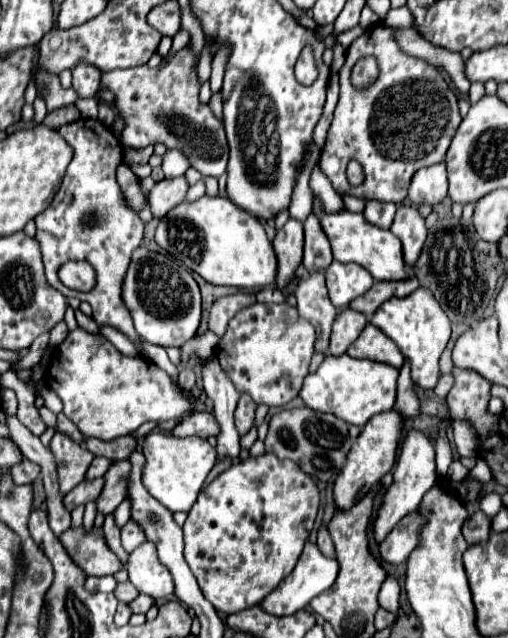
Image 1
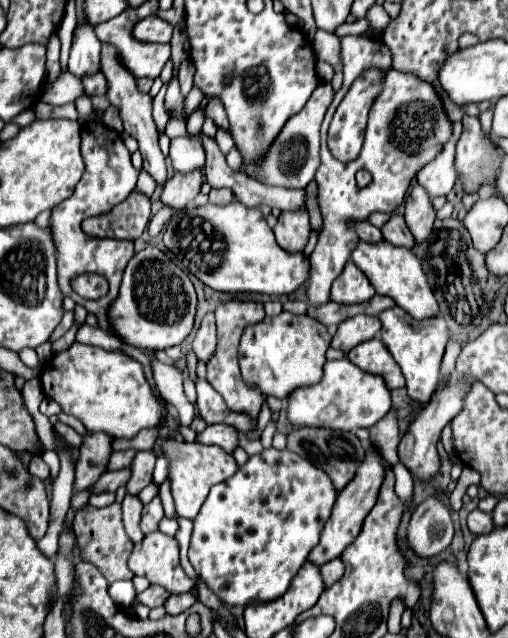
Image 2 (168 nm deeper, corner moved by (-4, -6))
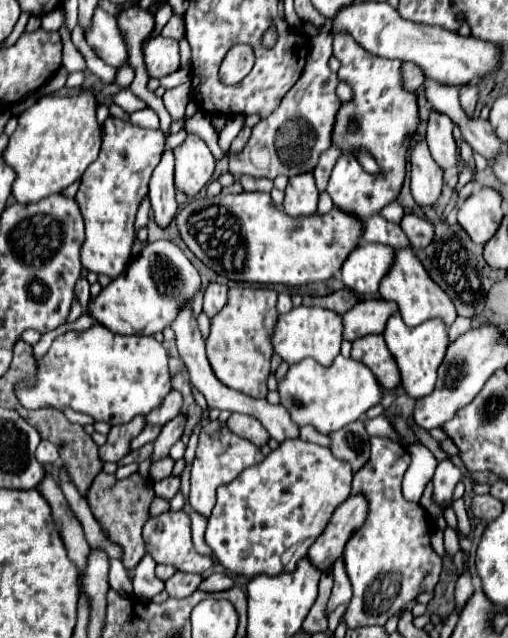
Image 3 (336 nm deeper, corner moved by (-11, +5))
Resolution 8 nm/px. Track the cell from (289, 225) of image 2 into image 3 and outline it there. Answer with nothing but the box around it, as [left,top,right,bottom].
[284,173,318,215]

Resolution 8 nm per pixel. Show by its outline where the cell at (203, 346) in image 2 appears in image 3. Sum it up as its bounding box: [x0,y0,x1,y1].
[204,281,228,317]

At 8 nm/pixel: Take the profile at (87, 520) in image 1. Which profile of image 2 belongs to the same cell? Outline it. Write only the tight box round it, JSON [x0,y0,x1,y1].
[89,492,115,508]

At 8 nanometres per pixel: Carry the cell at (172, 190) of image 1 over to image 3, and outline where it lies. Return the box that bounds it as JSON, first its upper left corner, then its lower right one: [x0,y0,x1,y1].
[174,133,216,197]

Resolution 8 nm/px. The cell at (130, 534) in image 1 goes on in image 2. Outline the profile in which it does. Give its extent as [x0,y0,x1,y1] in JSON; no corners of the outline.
[141,496,163,536]

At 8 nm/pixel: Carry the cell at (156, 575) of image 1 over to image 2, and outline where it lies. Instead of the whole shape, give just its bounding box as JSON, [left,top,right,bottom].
[129,532,193,594]

